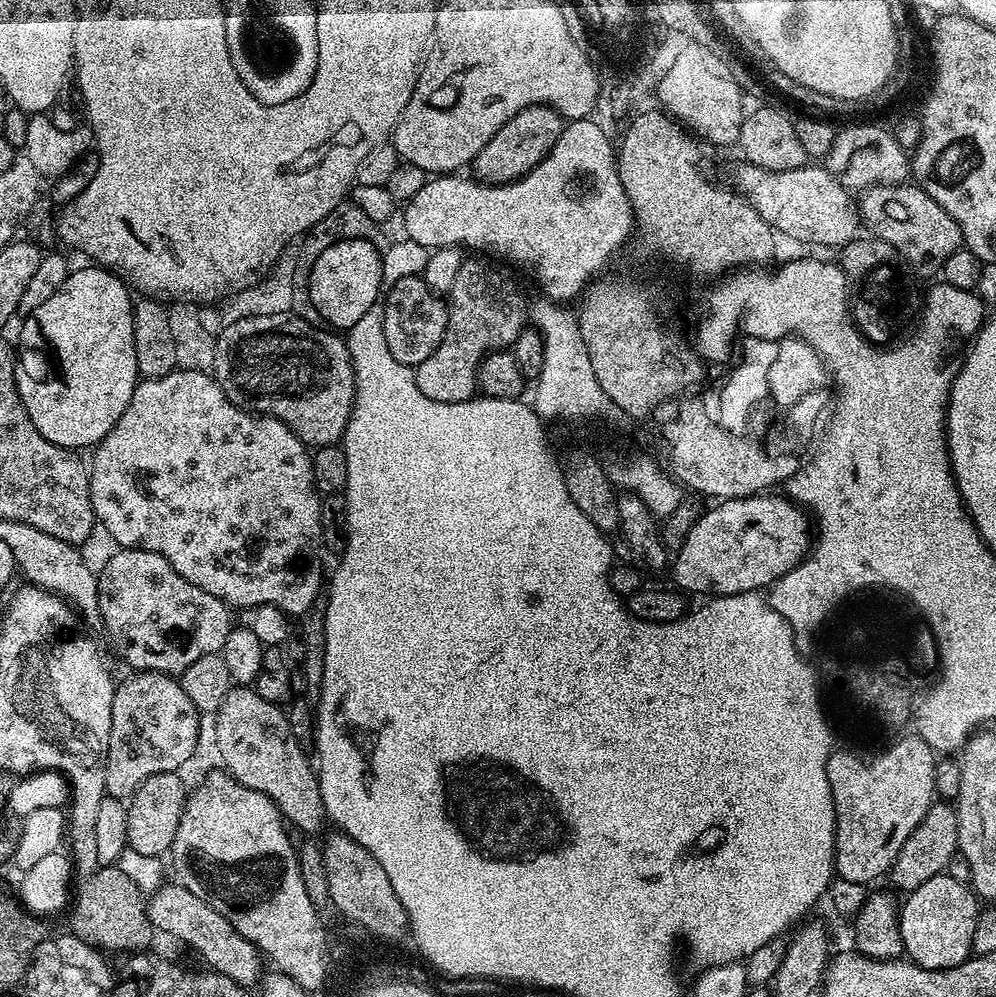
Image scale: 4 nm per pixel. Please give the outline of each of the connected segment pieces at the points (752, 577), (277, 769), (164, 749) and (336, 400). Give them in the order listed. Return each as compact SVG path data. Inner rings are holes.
M757 494L740 496L736 500L720 500L717 508L712 508L709 512L707 509L688 531L675 553L674 563L670 568L670 572L672 570L676 575L675 587L685 593L708 592L709 597L760 592L775 584L781 576L800 563L810 548L809 517L805 509L783 495L772 495L776 494Z
M236 686L226 694L226 702L215 712L214 720L216 744L228 775L242 786L269 796L293 829L323 833L326 813L320 781L304 757L305 749L294 738L285 709L266 702L251 687Z
M133 671L114 690L110 710L110 746L106 758L104 790L107 795L127 801L138 786L154 774L175 772L196 752L200 740L201 713L186 698L179 679L167 672Z
M291 314L246 316L233 321L233 324L225 323L215 337L216 352L210 367L211 375L215 376L218 386L222 386L226 398L248 412L283 420L303 444L313 449L336 444L343 437L356 402L356 375L347 343L341 337L339 340L336 337L339 335L332 330L325 331L323 340L319 327Z

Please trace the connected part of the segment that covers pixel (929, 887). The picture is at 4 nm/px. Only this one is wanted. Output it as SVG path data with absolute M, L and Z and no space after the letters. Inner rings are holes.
M947 874L935 876L930 882L922 882L918 890L907 893L899 910L904 951L912 963L930 970L944 970L973 955L978 897L969 885L954 882Z

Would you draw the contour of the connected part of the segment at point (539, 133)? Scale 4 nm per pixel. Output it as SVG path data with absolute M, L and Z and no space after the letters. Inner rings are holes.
M535 104L514 114L514 118L510 118L510 122L506 122L506 126L502 126L502 130L498 130L490 142L486 142L484 149L472 161L470 168L476 171L473 172L475 179L490 185L521 180L526 173L534 170L534 166L538 166L538 162L548 157L554 142L564 135L565 127L564 117L546 104Z

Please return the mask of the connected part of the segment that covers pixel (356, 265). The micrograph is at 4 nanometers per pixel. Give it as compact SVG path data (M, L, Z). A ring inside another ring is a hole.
M343 240L342 242L334 242L334 246L330 246L326 250L322 250L322 254L318 254L311 261L310 267L312 273L310 274L310 278L308 279L308 290L307 292L310 294L310 302L314 306L314 310L318 310L318 314L320 315L321 321L327 325L329 329L332 330L347 330L355 326L359 320L365 319L369 314L368 311L371 310L372 307L377 307L378 301L382 296L382 288L380 292L380 283L384 280L384 268L386 269L385 261L382 259L382 252L379 252L376 249L377 245L373 243L371 240Z

